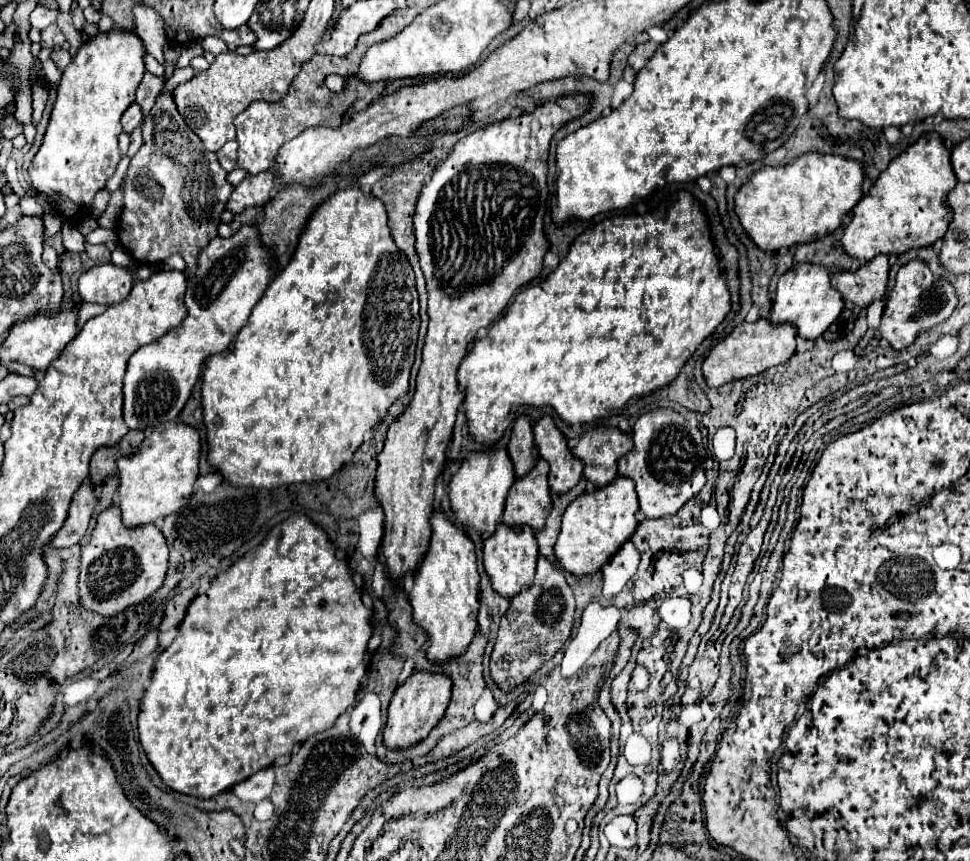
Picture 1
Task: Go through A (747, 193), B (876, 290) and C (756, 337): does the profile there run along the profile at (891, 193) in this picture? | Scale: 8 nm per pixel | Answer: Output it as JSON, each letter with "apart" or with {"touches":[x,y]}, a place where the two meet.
{"A":{"touches":[856,204]},"B":{"touches":[875,256]},"C":"apart"}

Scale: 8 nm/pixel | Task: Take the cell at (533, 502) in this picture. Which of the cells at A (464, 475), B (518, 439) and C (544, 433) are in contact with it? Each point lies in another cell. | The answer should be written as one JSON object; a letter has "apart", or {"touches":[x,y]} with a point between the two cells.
{"A":{"touches":[505,501]},"B":{"touches":[529,472]},"C":{"touches":[547,474]}}

